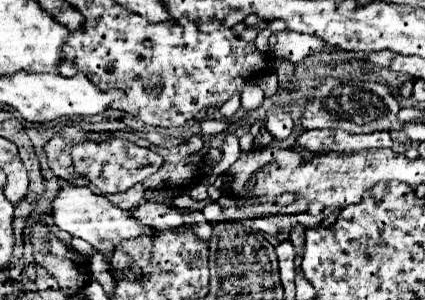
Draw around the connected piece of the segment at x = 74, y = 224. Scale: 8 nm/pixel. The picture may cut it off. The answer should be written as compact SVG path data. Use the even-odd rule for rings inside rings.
M62 185L60 193L52 201L52 217L54 217L54 223L62 231L68 231L70 235L88 241L106 259L112 257L114 247L122 239L138 237L142 233L150 233L152 231L150 227L140 225L134 217L130 217L130 211L124 211L124 209L112 205L102 195L94 195L88 187L76 187L76 185Z

